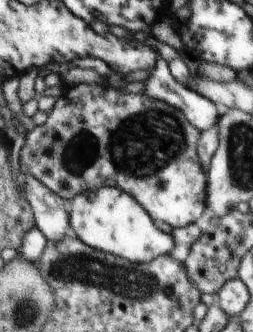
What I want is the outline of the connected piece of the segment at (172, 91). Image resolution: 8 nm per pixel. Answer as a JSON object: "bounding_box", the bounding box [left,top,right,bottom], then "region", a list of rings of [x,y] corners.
{"bounding_box":[143,59,219,133],"region":[[[158,59],[146,80],[143,94],[177,108],[200,133],[210,130],[219,120],[216,105],[186,84],[180,84],[169,71],[170,63]]]}

